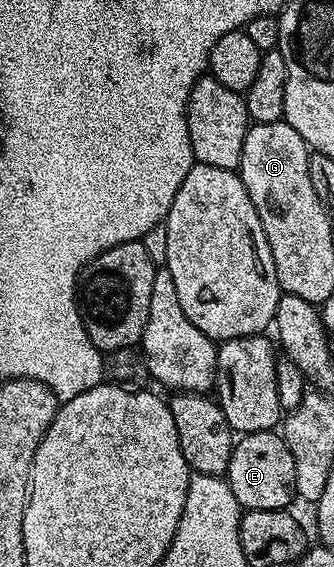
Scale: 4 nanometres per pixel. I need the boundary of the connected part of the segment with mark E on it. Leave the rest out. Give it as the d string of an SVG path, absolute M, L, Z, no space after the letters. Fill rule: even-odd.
M279 431L250 432L232 445L230 466L226 473L230 490L244 510L284 510L296 496L294 454Z

